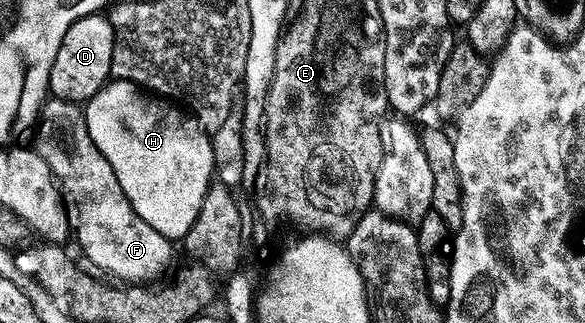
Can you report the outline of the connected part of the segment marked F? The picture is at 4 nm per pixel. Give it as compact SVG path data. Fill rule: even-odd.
M57 98L49 102L50 108L42 112L32 148L61 183L63 180L70 184L74 180L74 192L82 199L78 208L78 244L83 254L96 267L119 276L114 277L119 281L157 281L157 276L170 264L171 241L164 234L152 230L152 226L148 226L148 222L134 212L132 202L128 202L116 178L116 170L112 170L108 158L100 154L88 134L83 109L77 103Z

